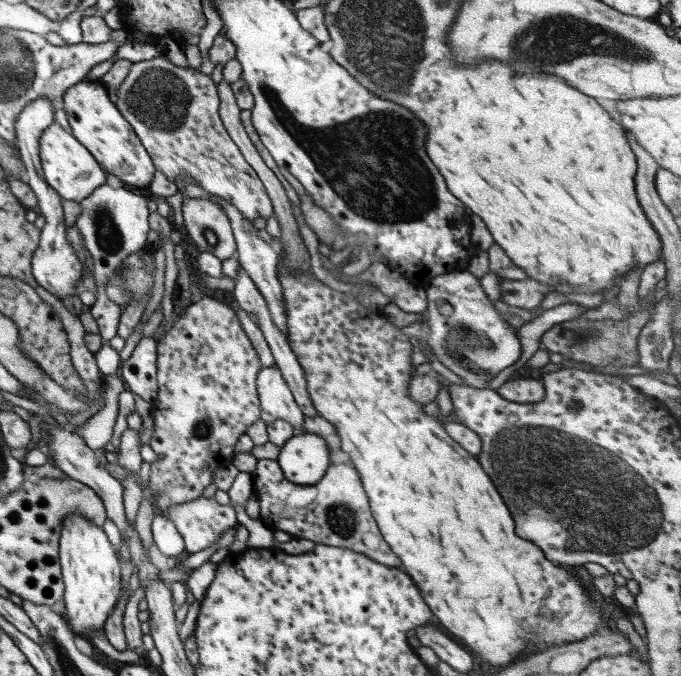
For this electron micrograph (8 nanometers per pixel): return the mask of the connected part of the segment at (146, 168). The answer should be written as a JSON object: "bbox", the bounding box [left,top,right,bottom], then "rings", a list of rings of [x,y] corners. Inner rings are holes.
{"bbox":[59,79,155,188],"rings":[[[91,79],[81,80],[65,89],[59,103],[62,104],[71,135],[93,156],[105,173],[113,174],[125,185],[148,188],[155,171],[153,163],[103,84]]]}

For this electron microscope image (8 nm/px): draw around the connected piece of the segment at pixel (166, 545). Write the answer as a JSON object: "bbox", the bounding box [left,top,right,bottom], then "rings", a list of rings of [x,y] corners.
{"bbox":[150,512,185,558],"rings":[[[155,512],[151,519],[150,531],[155,546],[165,558],[179,556],[185,550],[182,536],[163,514]]]}

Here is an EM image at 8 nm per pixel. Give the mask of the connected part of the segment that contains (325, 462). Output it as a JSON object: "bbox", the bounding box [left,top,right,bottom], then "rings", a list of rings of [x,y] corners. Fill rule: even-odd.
{"bbox":[276,433,330,485],"rings":[[[315,433],[293,434],[281,446],[276,458],[283,476],[293,484],[315,485],[330,465],[330,452]]]}

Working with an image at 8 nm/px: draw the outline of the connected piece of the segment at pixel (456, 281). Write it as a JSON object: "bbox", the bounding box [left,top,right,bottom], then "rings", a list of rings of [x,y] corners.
{"bbox":[423,270,521,388],"rings":[[[467,270],[440,274],[433,277],[424,289],[427,306],[424,317],[429,325],[429,335],[423,340],[433,350],[430,358],[437,358],[445,368],[457,374],[469,388],[488,388],[485,381],[500,370],[515,364],[521,356],[521,345],[512,328],[493,309],[491,300]]]}

